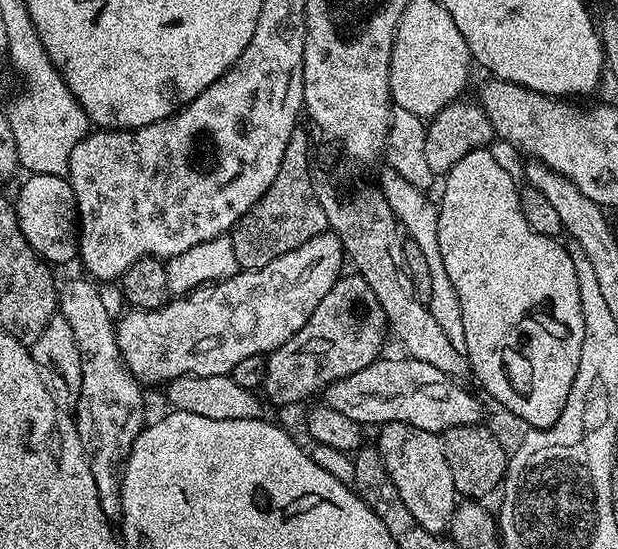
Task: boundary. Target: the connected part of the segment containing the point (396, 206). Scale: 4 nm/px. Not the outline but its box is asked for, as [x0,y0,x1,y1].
[378,166,466,351]

